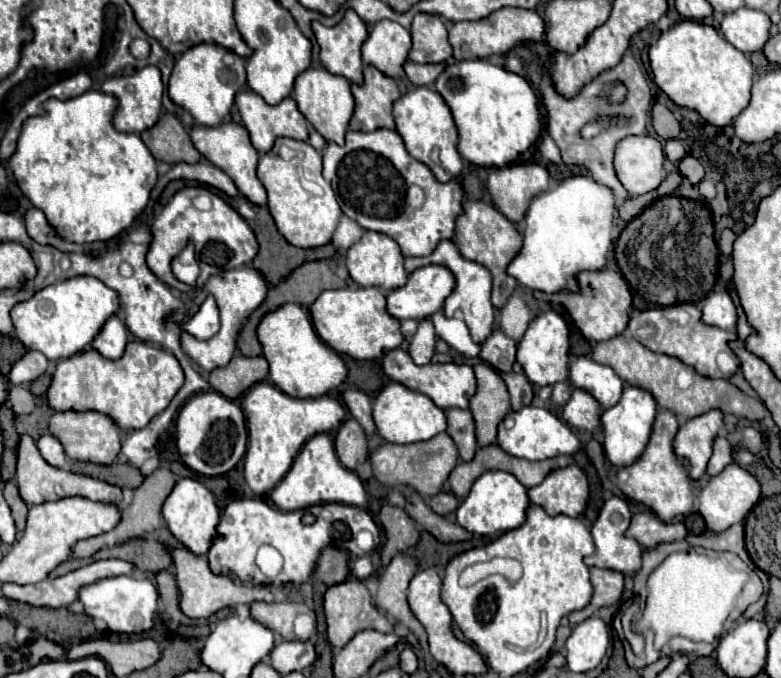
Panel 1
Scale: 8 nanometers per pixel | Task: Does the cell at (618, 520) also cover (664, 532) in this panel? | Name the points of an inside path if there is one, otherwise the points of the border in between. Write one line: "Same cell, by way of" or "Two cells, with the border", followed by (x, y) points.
Two cells, with the border (633, 511), (630, 526), (628, 529), (628, 535), (635, 538), (635, 540), (637, 540), (637, 542), (639, 542), (639, 544), (645, 550)

